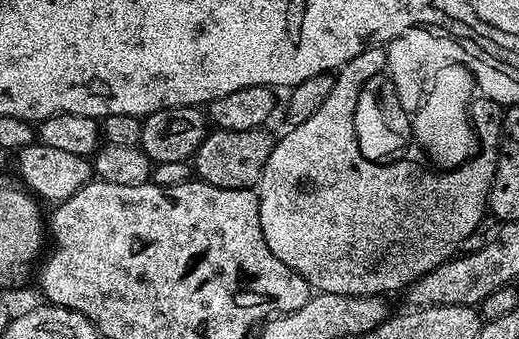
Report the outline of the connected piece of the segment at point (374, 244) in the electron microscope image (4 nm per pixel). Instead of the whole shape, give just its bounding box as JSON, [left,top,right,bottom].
[257,44,499,296]

